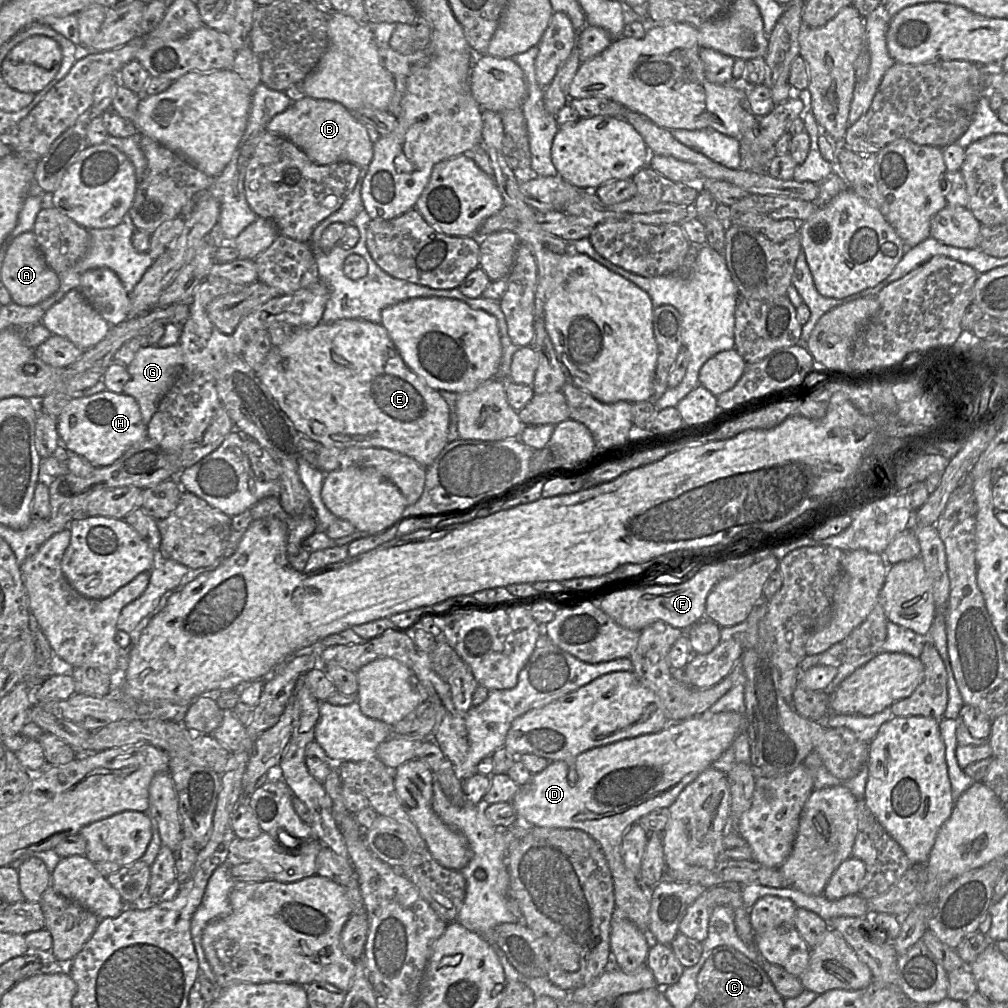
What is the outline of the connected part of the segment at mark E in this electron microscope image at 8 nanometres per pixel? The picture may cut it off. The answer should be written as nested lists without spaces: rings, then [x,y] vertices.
[[[340,319],[332,323],[321,322],[317,326],[293,328],[292,336],[279,346],[272,346],[266,360],[257,372],[260,381],[292,422],[297,432],[326,448],[383,448],[413,458],[426,469],[433,463],[448,442],[450,423],[449,407],[440,393],[429,388],[404,363],[387,330],[381,324],[362,319]]]

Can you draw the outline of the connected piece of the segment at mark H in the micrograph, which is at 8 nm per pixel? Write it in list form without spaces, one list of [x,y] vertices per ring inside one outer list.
[[[108,390],[90,397],[71,398],[57,422],[60,445],[70,453],[84,457],[95,468],[112,465],[130,447],[148,438],[147,430],[137,400]]]

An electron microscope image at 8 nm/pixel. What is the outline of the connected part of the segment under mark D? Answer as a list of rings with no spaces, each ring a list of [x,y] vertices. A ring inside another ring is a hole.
[[[733,711],[711,712],[694,715],[680,722],[669,722],[658,732],[621,739],[582,752],[575,758],[554,760],[530,780],[519,787],[511,800],[518,820],[525,824],[543,828],[579,829],[599,845],[603,851],[614,882],[616,908],[640,930],[648,933],[650,900],[648,891],[634,877],[624,864],[622,841],[629,826],[651,811],[667,807],[676,800],[679,793],[701,772],[711,766],[732,744],[735,738],[747,732],[745,715]]]

